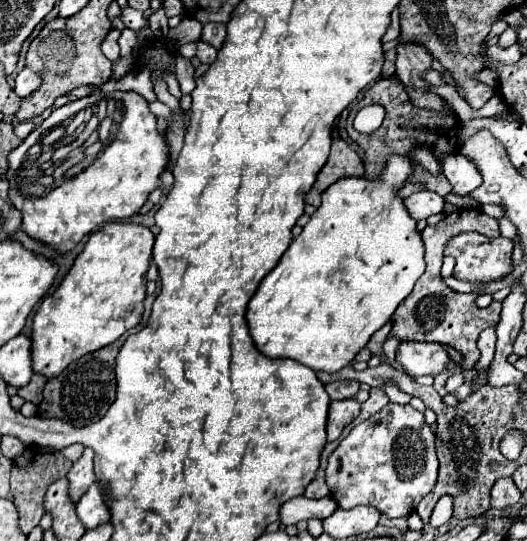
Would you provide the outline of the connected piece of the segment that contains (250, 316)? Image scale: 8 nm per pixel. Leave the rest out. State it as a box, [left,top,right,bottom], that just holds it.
[247,158,425,372]

